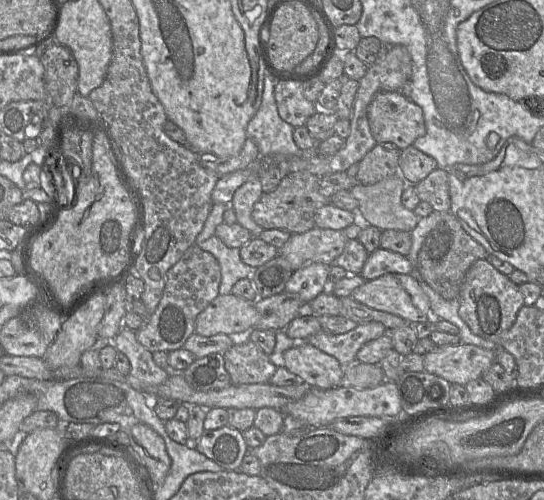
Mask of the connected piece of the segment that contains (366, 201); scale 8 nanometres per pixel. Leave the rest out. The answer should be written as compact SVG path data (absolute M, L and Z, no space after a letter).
M400 174L371 185L357 181L350 192L359 203L359 220L381 230L412 232L420 218L402 204L401 196L407 184Z

